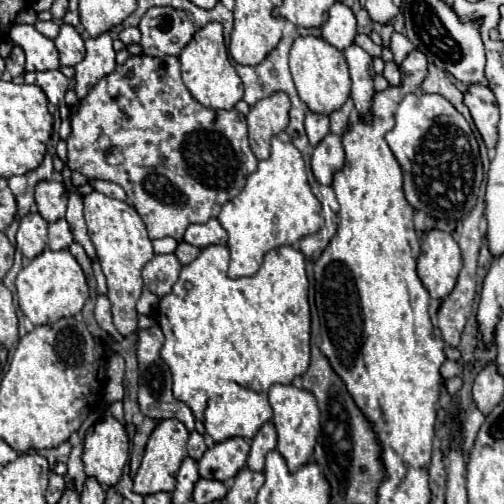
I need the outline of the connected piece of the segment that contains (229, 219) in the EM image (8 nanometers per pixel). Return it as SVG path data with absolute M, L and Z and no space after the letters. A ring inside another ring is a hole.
M274 136L270 158L258 162L258 170L248 176L244 190L222 206L218 222L228 232L230 278L256 274L266 252L280 246L292 246L300 238L320 230L324 226L324 218L320 216L320 202L310 190L306 164L300 150L290 142L286 144Z

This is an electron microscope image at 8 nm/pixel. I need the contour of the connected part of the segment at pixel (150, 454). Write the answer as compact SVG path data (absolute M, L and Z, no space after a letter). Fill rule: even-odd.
M170 418L170 420L164 420L162 424L158 424L154 428L154 432L150 434L142 464L134 476L134 492L142 494L142 496L154 494L154 492L172 492L174 484L176 484L178 468L182 464L182 458L188 456L186 454L186 442L188 442L188 430L180 420Z

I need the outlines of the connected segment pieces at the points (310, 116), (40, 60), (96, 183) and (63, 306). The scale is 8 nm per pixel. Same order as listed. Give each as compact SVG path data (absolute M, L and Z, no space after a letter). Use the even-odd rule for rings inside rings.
M314 112L306 114L306 134L308 134L308 140L310 140L312 146L320 144L322 138L328 132L330 132L330 120L328 120L328 116L314 114Z
M14 24L8 34L26 52L28 72L60 68L56 44L50 38L42 36L32 24Z
M92 180L90 182L92 186L94 186L94 190L98 190L98 192L102 192L102 194L106 194L106 196L110 196L110 198L118 198L118 200L128 200L126 198L126 192L118 186L118 184L114 184L114 182L104 182L104 180Z
M46 248L42 254L30 260L28 266L20 270L16 278L16 288L18 288L18 306L34 326L80 314L88 298L88 284L86 284L84 272L68 250L54 252Z

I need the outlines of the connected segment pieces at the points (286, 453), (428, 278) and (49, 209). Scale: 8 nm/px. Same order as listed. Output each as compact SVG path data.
M274 384L268 392L270 398L270 406L274 410L274 426L278 432L278 446L276 450L282 454L282 458L288 464L290 472L296 472L300 466L308 464L312 458L312 450L316 446L317 438L321 432L320 410L316 406L314 396L308 390L300 390L292 384Z
M430 230L422 240L422 254L418 258L418 276L432 298L446 298L458 278L462 256L450 232Z
M42 180L36 186L36 206L40 216L46 222L56 222L64 218L66 214L66 202L68 202L68 190L62 182Z

